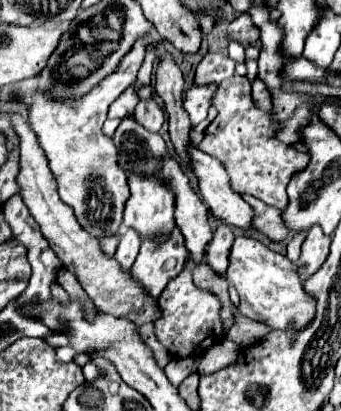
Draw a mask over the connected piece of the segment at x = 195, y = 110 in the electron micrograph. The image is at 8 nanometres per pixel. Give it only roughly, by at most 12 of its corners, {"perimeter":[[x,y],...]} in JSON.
{"perimeter":[[192,82],[184,96],[184,110],[192,126],[208,116],[218,84]]}

